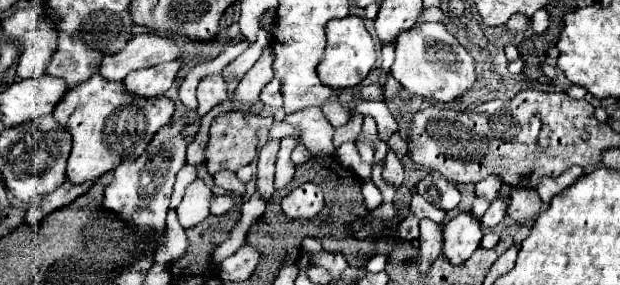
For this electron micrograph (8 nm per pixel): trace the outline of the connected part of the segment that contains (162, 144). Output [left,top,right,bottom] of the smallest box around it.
[104,116,192,234]

